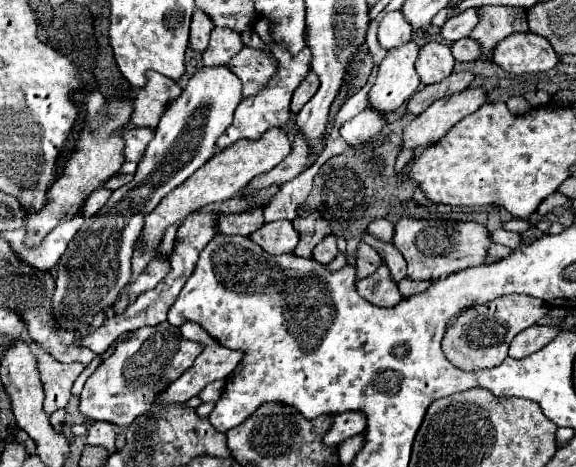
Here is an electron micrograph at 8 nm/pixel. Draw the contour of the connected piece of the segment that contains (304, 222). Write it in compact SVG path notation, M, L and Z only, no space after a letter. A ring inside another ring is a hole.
M306 213L304 217L296 217L294 221L294 229L300 235L300 243L296 245L294 253L300 257L312 257L312 249L326 237L332 233L330 223L320 215L320 213Z

